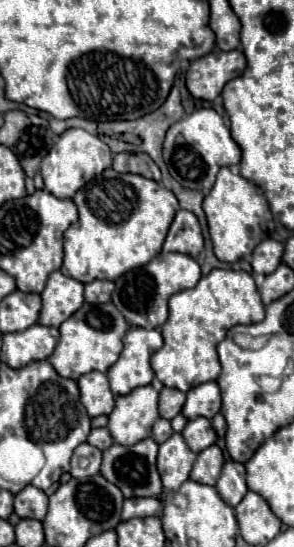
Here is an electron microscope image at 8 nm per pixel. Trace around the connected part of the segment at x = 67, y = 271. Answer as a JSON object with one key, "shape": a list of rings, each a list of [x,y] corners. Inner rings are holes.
{"shape":[[[113,169],[103,171],[93,183],[81,187],[75,197],[79,219],[63,235],[63,267],[61,273],[81,283],[95,279],[115,281],[119,275],[149,263],[161,253],[163,239],[179,209],[175,195],[159,183],[141,175],[119,175]]]}

